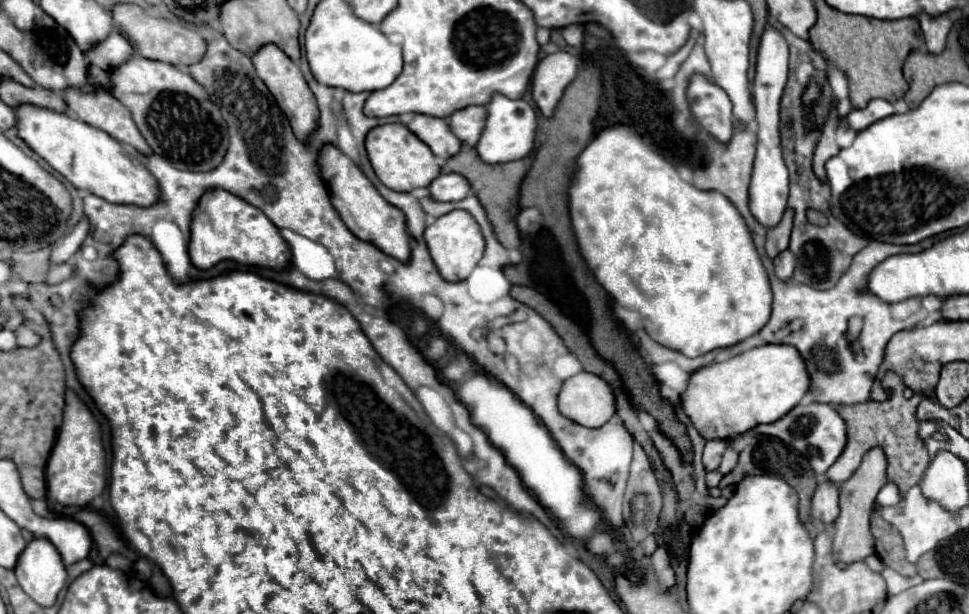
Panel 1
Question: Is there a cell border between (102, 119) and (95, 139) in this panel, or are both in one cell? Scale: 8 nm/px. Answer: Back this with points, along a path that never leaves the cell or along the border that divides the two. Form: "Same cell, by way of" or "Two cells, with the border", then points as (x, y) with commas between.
Two cells, with the border (69, 113), (74, 118), (86, 122), (86, 124), (102, 130), (102, 132), (106, 132), (114, 140), (118, 140), (118, 142), (134, 150)

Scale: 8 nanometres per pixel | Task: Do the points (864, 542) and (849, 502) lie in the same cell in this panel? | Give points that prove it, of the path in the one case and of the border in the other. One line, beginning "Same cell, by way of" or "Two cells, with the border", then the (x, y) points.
Same cell, by way of (855, 522)

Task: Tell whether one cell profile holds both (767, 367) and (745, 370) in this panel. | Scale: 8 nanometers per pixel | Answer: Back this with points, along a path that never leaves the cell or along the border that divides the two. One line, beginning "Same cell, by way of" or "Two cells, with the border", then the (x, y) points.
Same cell, by way of (756, 368)

